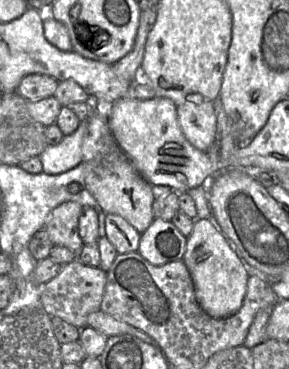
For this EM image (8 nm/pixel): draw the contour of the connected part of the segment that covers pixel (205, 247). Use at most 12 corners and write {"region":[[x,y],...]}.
{"region":[[210,219],[194,220],[183,262],[207,315],[241,308],[247,269]]}

